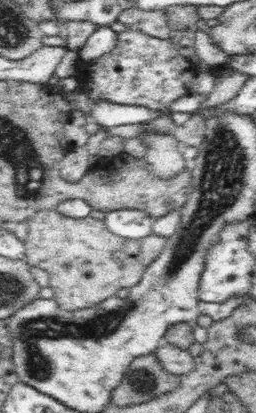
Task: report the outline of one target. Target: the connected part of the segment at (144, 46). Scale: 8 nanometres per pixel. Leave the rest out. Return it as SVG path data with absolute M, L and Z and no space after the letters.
M127 30L117 33L116 45L104 55L88 60L78 61L75 77L79 82L78 91L85 93L92 103L98 100L109 100L111 103L145 106L150 110L169 115L169 104L190 95L190 87L195 78L196 66L186 59L186 54L178 50L170 39L153 38L138 30Z

